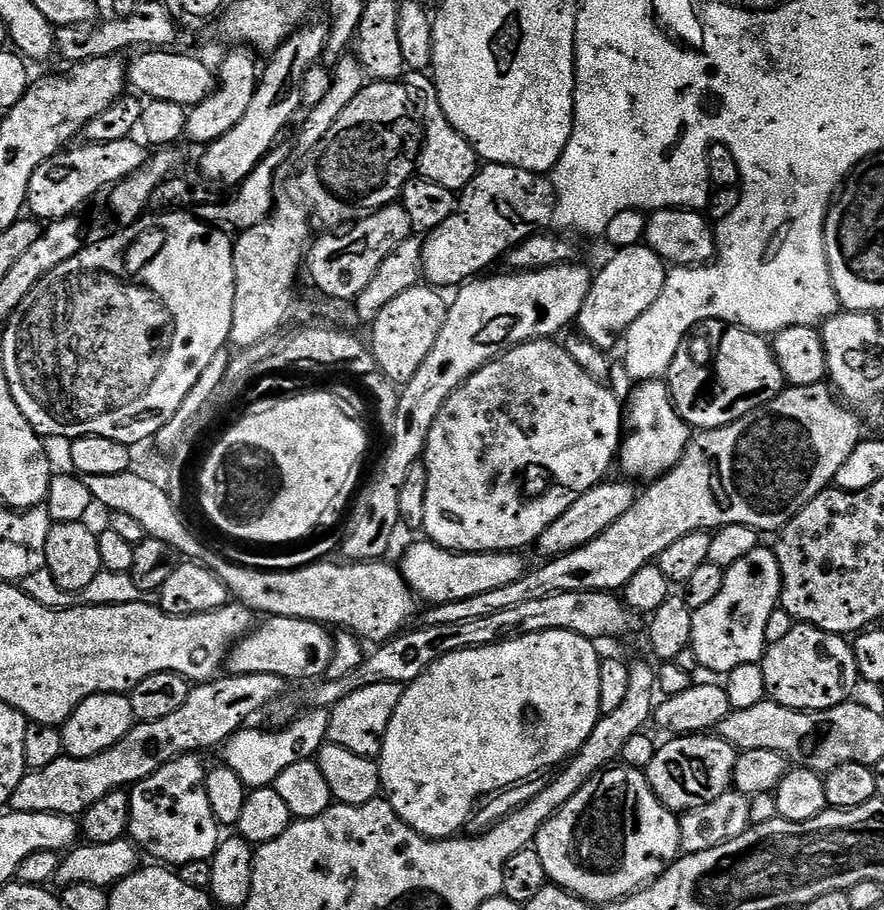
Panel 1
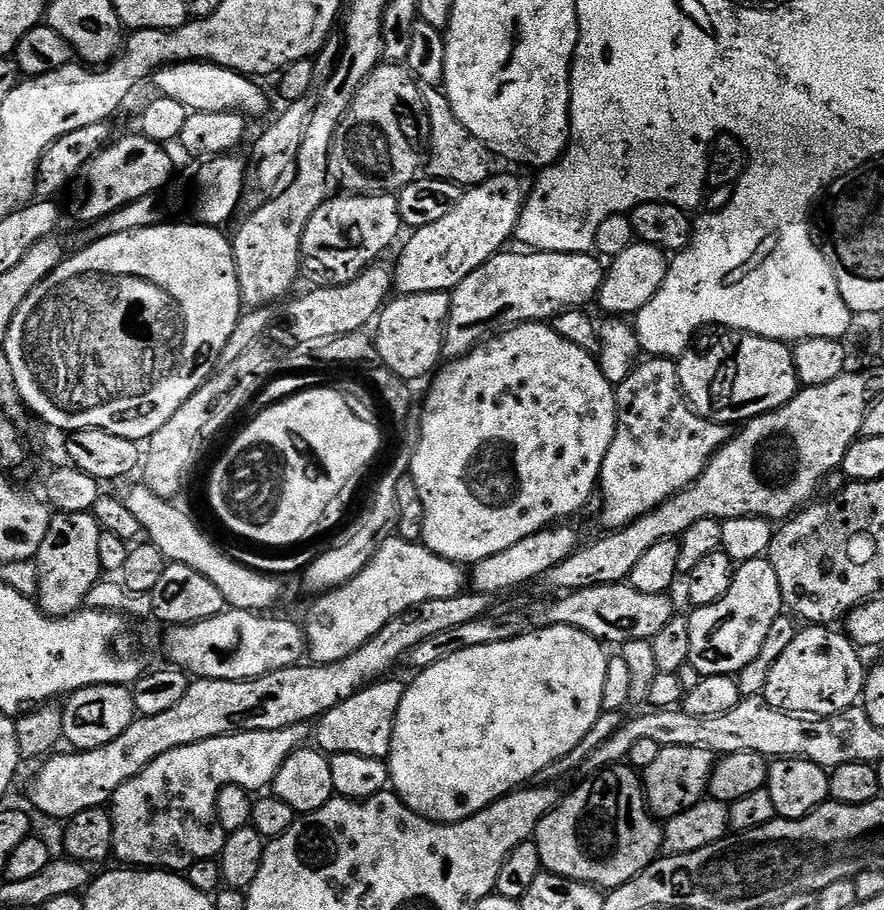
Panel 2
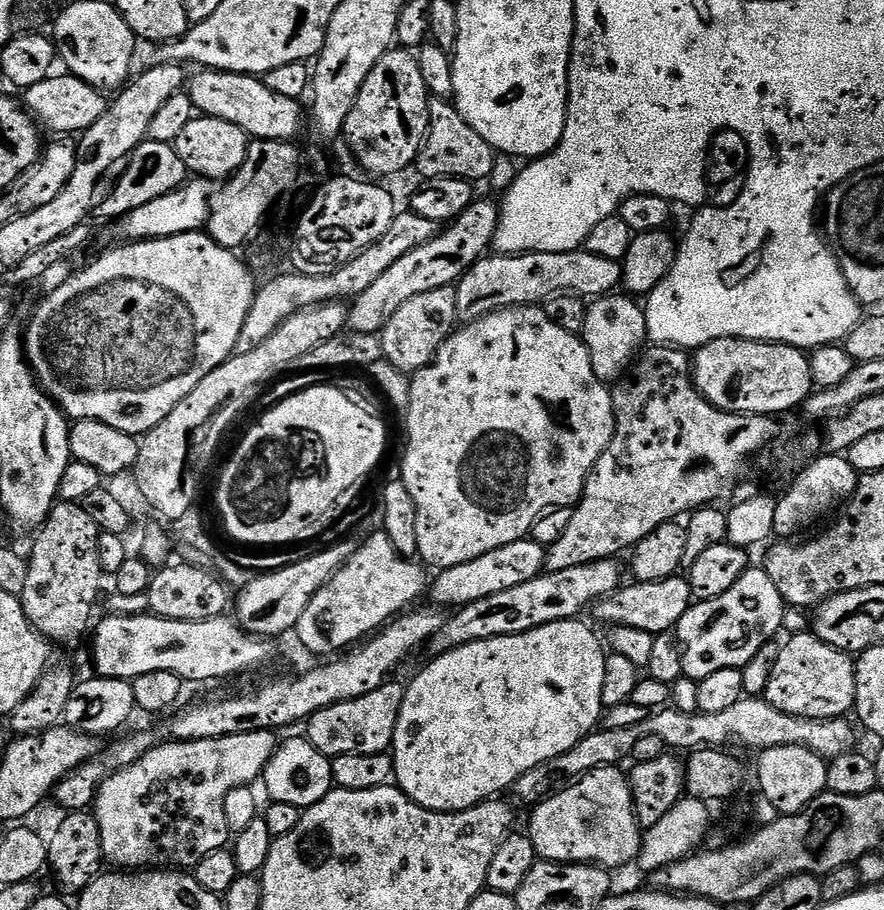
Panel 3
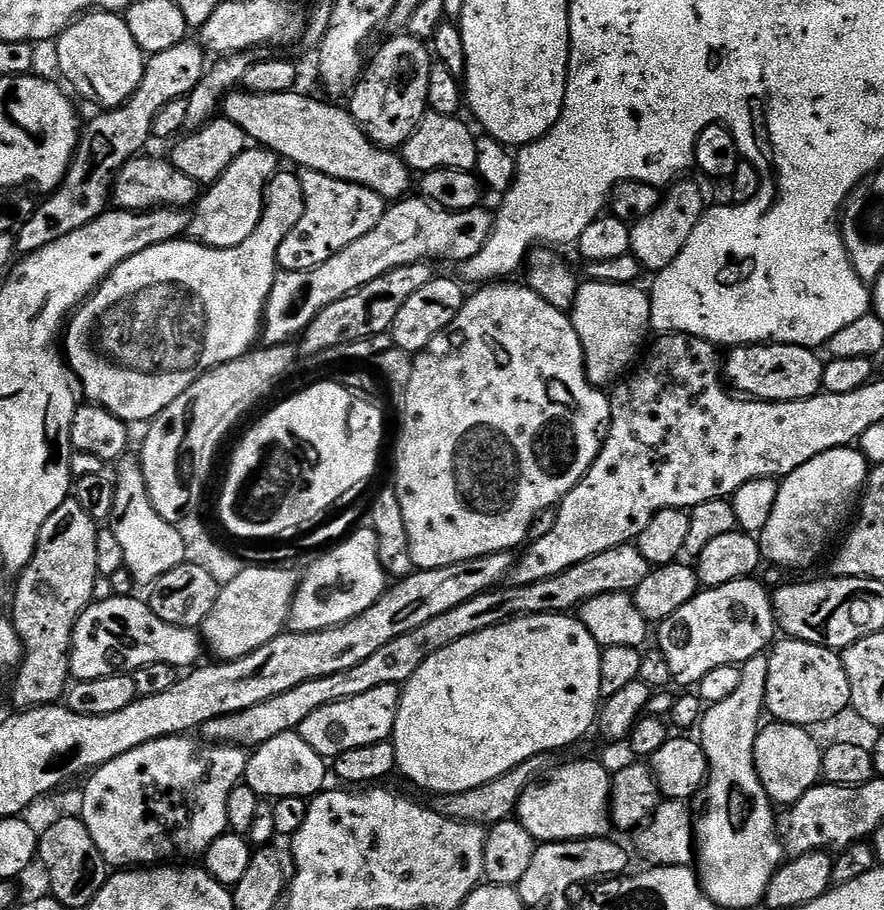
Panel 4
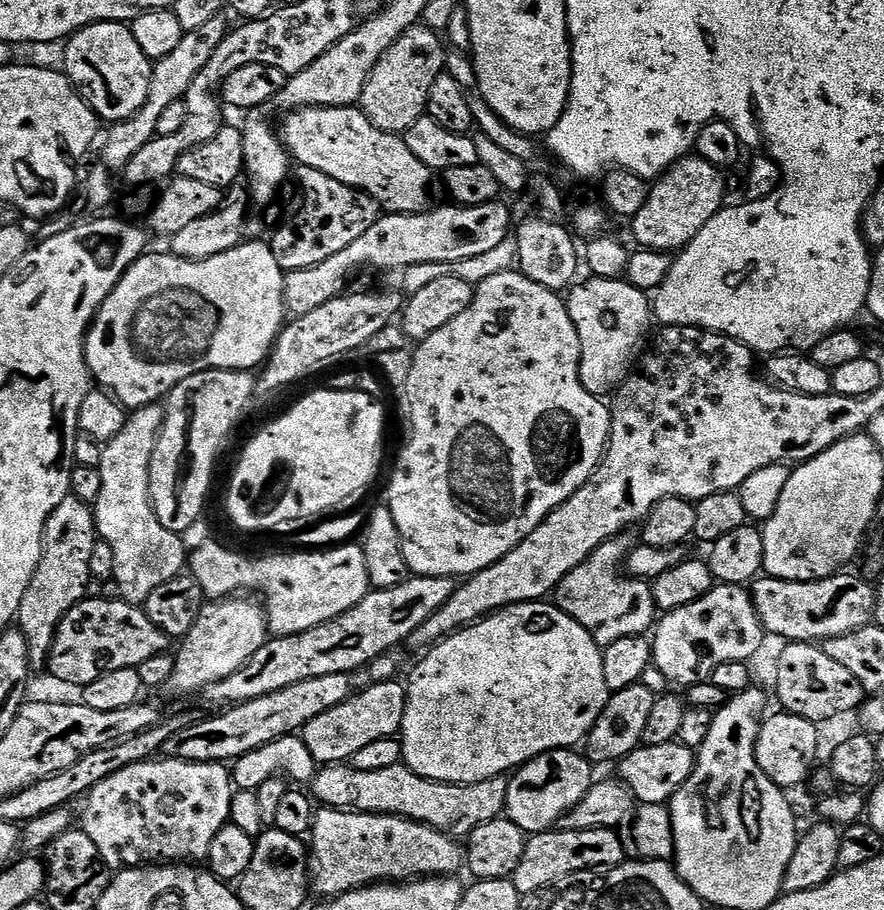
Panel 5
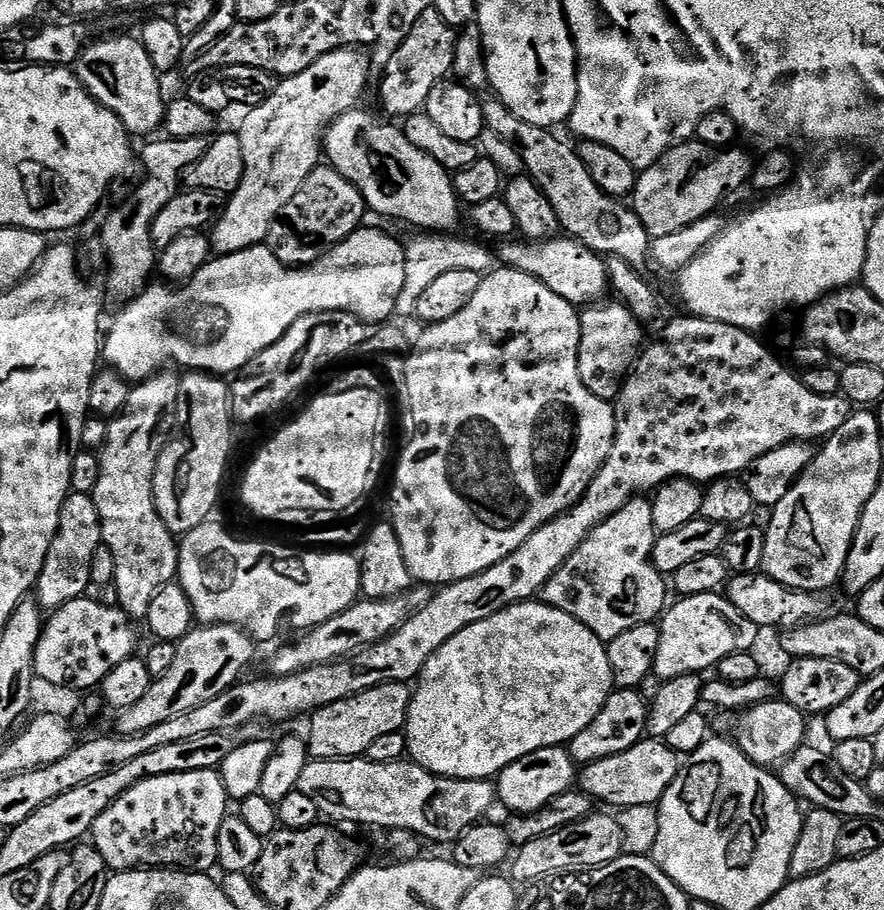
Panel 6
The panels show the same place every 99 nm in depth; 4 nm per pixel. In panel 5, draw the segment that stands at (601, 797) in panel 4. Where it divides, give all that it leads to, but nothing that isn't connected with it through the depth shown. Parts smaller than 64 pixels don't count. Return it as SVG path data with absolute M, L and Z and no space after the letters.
M570 748L538 754L508 776L504 816L526 834L555 829L562 817L586 798L586 790L594 782L592 771L594 765L587 755Z

